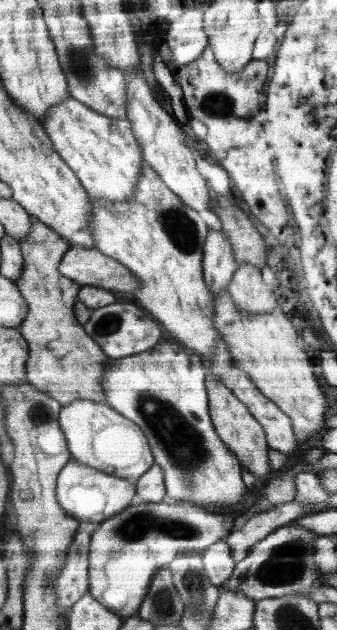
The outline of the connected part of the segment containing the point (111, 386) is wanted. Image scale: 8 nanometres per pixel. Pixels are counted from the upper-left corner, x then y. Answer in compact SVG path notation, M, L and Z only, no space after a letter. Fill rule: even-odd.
M164 342L160 345L156 344L149 350L143 351L141 354L132 355L125 358L112 358L108 367L106 367L106 373L102 375L103 391L105 392L106 405L115 409L120 415L123 415L126 419L134 422L141 430L144 432L146 439L148 440L148 445L152 450L152 455L154 458L154 463L162 467L164 473L164 483L165 483L165 496L163 501L166 503L190 503L192 506L200 507L213 512L223 512L223 511L236 511L244 504L246 497L251 491L246 488L244 481L242 480L242 466L239 459L234 455L234 452L218 437L214 426L212 425L212 420L210 419L210 414L208 411L208 396L206 390L206 371L203 367L203 362L201 357L198 355L183 349L177 343Z

